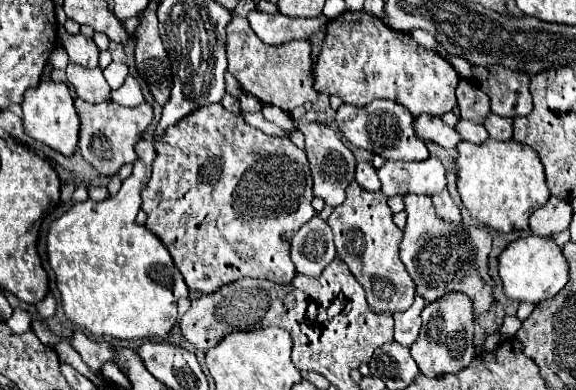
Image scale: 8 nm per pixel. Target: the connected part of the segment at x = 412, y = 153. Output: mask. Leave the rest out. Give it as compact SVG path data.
M375 99L365 107L341 105L337 109L337 125L353 145L377 153L383 159L391 159L391 161L423 161L429 157L425 143L419 139L417 131L413 129L413 121L415 121L413 115L409 115L405 107L387 99Z

